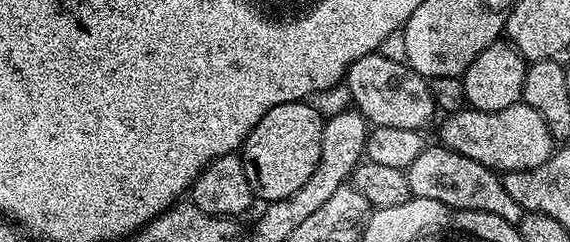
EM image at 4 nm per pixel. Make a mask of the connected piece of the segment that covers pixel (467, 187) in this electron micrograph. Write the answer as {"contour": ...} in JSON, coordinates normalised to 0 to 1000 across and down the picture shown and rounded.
{"contour":[[[749,599],[742,616],[742,632],[735,632],[735,649],[728,649],[728,665],[721,665],[721,682],[712,690],[709,711],[723,818],[770,831],[777,847],[796,855],[802,872],[846,872],[847,880],[861,880],[891,921],[902,930],[912,926],[918,884],[914,851],[911,847],[911,831],[902,831],[891,806],[889,781],[882,781],[879,723],[854,682],[840,682],[840,665],[826,665],[826,649],[812,649],[812,632],[798,632],[791,616],[772,599],[761,599],[761,607],[760,599]]]}

